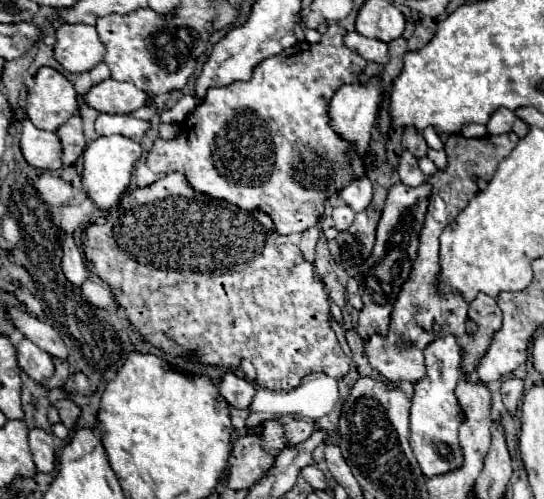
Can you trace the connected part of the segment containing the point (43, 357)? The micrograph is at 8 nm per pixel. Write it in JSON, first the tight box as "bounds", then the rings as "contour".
{"bounds":[16,339,54,383],"contour":[[[22,339],[16,351],[18,351],[20,369],[24,369],[38,383],[48,381],[54,375],[52,357],[46,351],[42,351],[40,347],[36,347],[30,339]]]}

